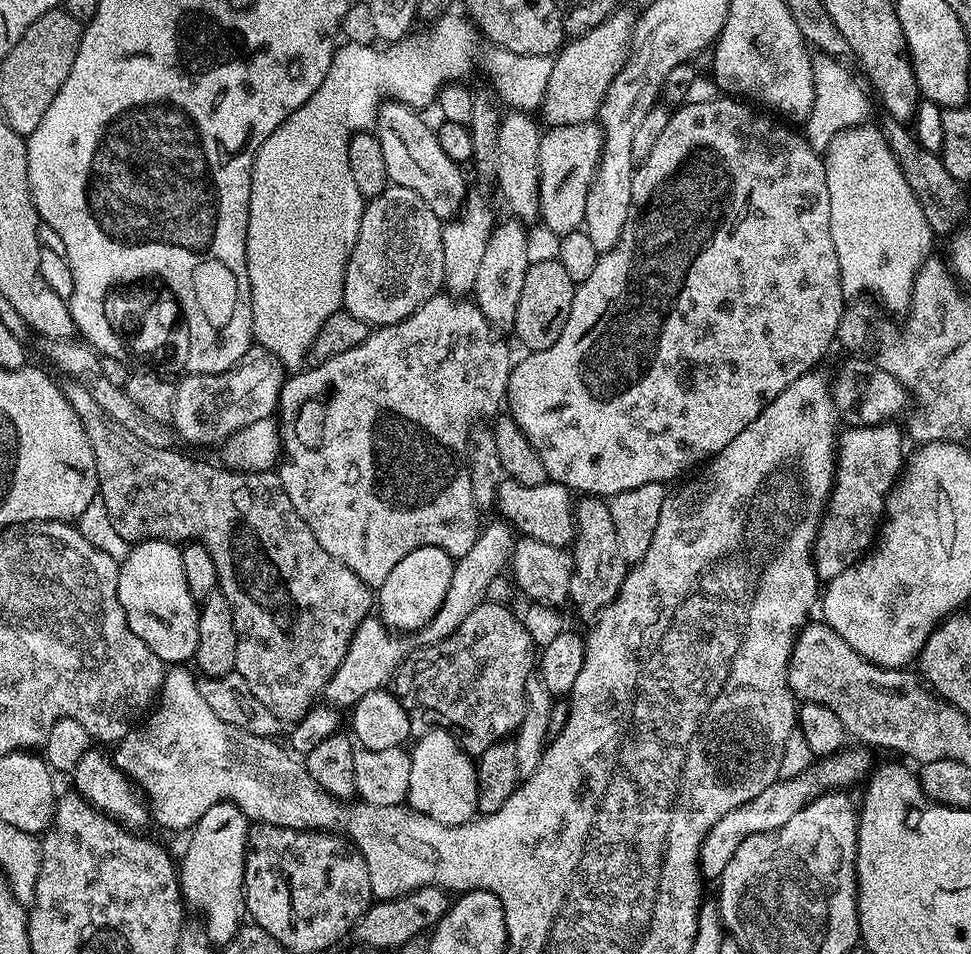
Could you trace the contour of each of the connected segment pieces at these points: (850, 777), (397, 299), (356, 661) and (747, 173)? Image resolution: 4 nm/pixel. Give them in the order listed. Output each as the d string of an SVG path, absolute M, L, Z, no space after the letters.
M843 748L829 756L819 757L802 774L790 779L776 780L770 786L766 786L766 789L762 790L757 797L730 810L717 825L711 827L710 833L700 844L701 875L705 879L719 879L726 868L726 863L730 862L735 850L738 850L738 846L746 838L752 837L754 833L768 833L780 829L798 814L802 806L814 798L824 795L825 792L846 790L848 786L858 781L861 783L872 768L870 756L866 752L868 750L861 749Z
M389 186L380 196L374 197L364 205L362 222L358 226L358 238L346 266L344 279L343 311L354 314L370 326L396 324L402 318L414 314L422 302L437 295L444 288L442 270L442 222L422 202L414 190Z
M496 518L493 524L485 523L480 535L476 537L474 546L470 546L470 550L466 550L466 554L462 554L455 561L450 590L446 590L446 598L442 598L438 614L434 614L434 618L430 618L430 622L426 622L426 626L415 635L394 634L393 629L383 620L369 614L354 630L352 641L338 670L323 690L323 699L337 709L351 709L366 694L383 689L393 679L400 663L412 655L418 645L443 643L454 630L458 630L458 626L462 626L462 622L466 622L466 617L478 605L485 603L490 582L494 582L494 578L498 578L509 567L513 543L514 529L511 524L500 518Z
M724 94L717 95L717 97L717 100L694 101L695 99L693 99L691 102L679 105L669 115L666 130L662 130L662 135L654 142L654 150L650 150L648 157L639 161L638 167L633 171L632 213L628 215L628 221L622 230L620 241L608 252L600 255L598 266L594 266L590 278L586 278L586 282L576 286L574 306L570 306L570 318L566 318L566 326L562 330L562 334L558 334L558 342L554 342L554 346L541 352L528 352L521 364L520 361L513 363L506 393L507 411L514 418L514 422L518 422L518 426L524 431L526 438L530 438L530 446L534 446L538 458L542 458L542 466L546 466L548 480L553 484L566 486L573 493L587 494L589 497L611 498L622 494L623 491L646 486L647 483L664 484L669 482L668 480L676 479L679 481L681 479L679 476L683 472L689 471L688 473L691 473L693 471L691 468L695 464L697 466L703 465L709 458L717 456L734 438L738 438L738 434L742 434L742 430L746 430L746 426L750 426L750 422L754 422L754 418L758 418L758 414L762 414L762 410L770 402L774 402L774 398L778 398L778 394L782 394L782 390L786 390L786 386L790 386L790 382L794 382L806 372L813 371L817 367L816 363L827 354L828 347L836 340L836 330L840 325L841 317L844 316L846 295L843 292L842 278L839 276L838 254L834 252L834 243L830 236L830 195L827 190L825 157L819 152L815 152L801 133L799 136L794 129L779 124L779 122L784 122L777 119L775 115L764 110L757 110L751 103L740 98L729 98Z

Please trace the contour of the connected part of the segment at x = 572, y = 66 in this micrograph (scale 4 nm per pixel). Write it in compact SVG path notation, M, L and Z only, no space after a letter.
M613 10L607 18L594 30L569 39L564 47L556 53L550 70L550 82L546 86L544 100L539 111L544 112L543 123L548 126L570 126L571 124L591 124L600 115L600 107L606 98L606 90L610 90L610 82L622 70L628 49L632 47L632 30L636 26L637 17L628 12Z

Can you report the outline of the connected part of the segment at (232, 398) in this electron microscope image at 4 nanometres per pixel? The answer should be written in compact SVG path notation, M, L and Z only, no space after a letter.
M253 346L249 348L248 352L241 360L238 361L230 370L219 372L218 374L188 374L185 375L184 381L179 381L176 384L176 397L174 398L174 406L172 407L172 419L170 421L171 427L174 429L175 435L180 436L184 440L189 440L192 444L217 444L223 445L228 437L235 434L236 431L242 430L244 426L250 426L251 423L259 422L262 419L271 417L277 411L280 402L280 391L286 379L286 369L280 364L280 359L274 354L267 352L264 348Z

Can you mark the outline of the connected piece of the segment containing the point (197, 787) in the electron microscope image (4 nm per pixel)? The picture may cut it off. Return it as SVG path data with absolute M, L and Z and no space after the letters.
M172 666L165 671L164 684L160 688L154 711L115 745L116 764L146 797L153 821L157 820L172 832L180 832L183 828L191 830L196 827L202 814L210 810L210 806L229 800L231 804L237 804L252 822L343 833L356 851L362 854L370 870L372 895L377 901L393 900L396 896L405 896L419 888L451 890L456 885L458 864L454 864L454 858L462 849L462 830L459 826L439 824L407 806L341 803L320 789L307 767L287 747L279 748L275 739L255 736L222 722L222 718L210 710L206 698L202 698L197 677L192 677L186 669L184 666Z

